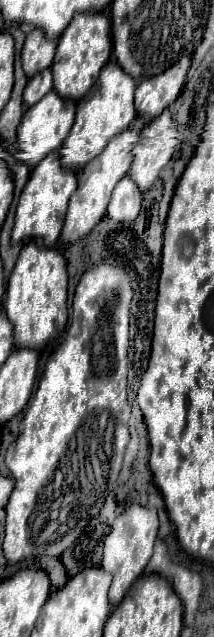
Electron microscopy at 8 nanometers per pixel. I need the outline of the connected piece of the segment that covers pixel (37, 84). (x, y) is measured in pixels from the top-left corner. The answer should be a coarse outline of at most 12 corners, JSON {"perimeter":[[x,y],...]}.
{"perimeter":[[38,72],[28,80],[24,102],[34,106],[52,90],[52,72]]}

